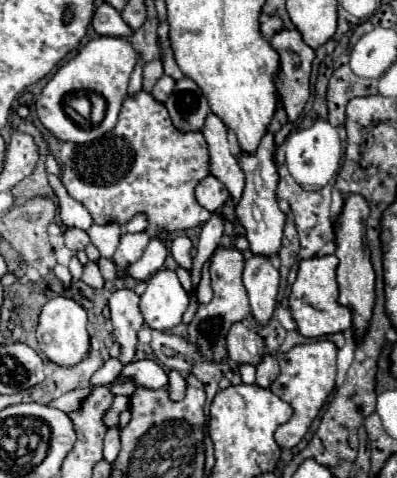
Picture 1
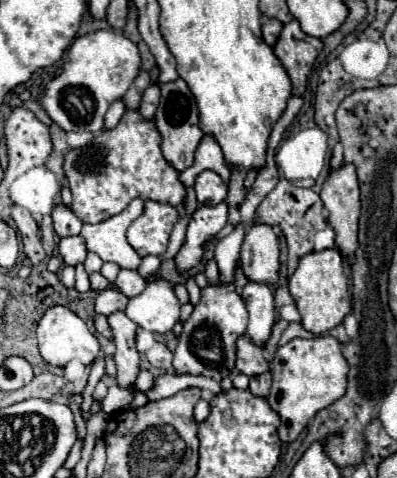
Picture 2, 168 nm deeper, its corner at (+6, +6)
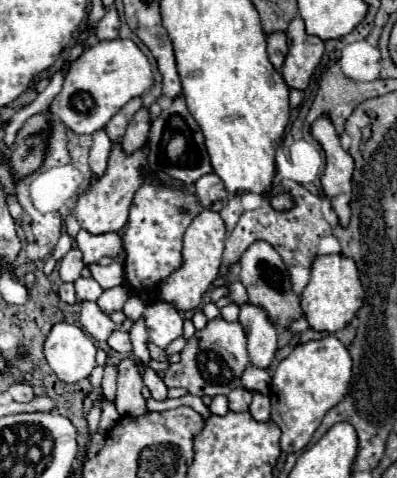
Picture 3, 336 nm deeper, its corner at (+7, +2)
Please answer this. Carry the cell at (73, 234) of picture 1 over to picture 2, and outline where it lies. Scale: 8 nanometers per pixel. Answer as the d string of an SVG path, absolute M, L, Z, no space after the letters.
M65 236L59 242L59 254L63 258L65 264L75 266L79 262L85 260L87 248L85 248L85 240L81 236Z

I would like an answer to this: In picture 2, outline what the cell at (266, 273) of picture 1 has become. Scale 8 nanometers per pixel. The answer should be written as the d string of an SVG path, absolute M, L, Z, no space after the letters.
M247 282L247 286L241 290L241 296L249 310L249 326L247 334L249 338L263 346L265 340L271 334L271 326L275 322L275 306L273 306L273 294L267 284L261 282Z

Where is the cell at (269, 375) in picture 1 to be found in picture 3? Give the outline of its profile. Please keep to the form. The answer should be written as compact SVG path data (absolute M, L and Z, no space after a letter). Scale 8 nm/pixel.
M256 392L254 400L250 404L250 414L258 422L268 422L270 420L270 398Z

